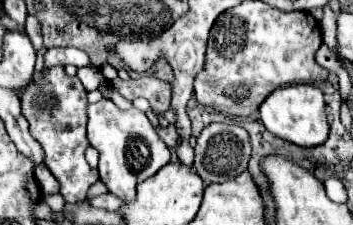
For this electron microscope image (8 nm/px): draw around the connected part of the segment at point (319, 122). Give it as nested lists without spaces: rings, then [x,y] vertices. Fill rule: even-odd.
[[[299,83],[299,85],[279,87],[263,101],[263,105],[259,107],[259,113],[261,113],[261,121],[267,127],[267,131],[295,145],[315,147],[327,141],[329,123],[327,123],[327,113],[325,113],[323,91],[315,85]]]

